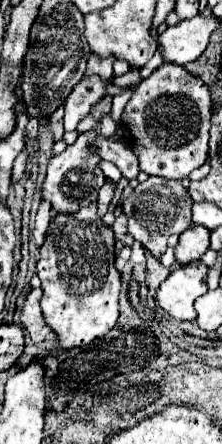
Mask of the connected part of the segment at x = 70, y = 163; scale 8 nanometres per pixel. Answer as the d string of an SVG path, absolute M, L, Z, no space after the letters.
M106 116L100 124L98 124L98 130L96 132L86 132L86 134L80 134L78 140L68 146L62 154L58 156L52 156L50 162L48 162L48 170L46 170L46 178L42 182L42 200L50 202L50 208L58 214L58 212L78 212L78 208L84 208L86 204L92 204L96 202L98 198L98 190L102 188L106 176L102 174L98 166L100 162L100 156L94 154L94 150L90 148L90 140L94 140L96 136L106 136L110 138L116 130L116 124L112 120L112 116Z

